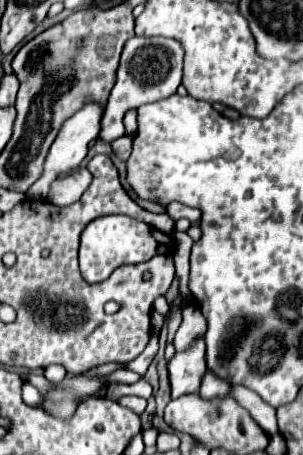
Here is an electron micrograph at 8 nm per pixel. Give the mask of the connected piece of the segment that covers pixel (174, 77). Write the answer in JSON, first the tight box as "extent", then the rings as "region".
{"extent":[98,36,184,142],"region":[[[134,36],[124,44],[122,58],[120,58],[120,68],[118,68],[118,80],[112,88],[110,98],[108,98],[106,112],[104,112],[104,118],[102,118],[102,128],[100,128],[100,134],[98,134],[98,138],[104,140],[104,142],[112,142],[112,140],[116,140],[124,134],[122,118],[128,110],[134,110],[142,104],[158,102],[166,96],[172,96],[182,82],[182,56],[184,56],[182,50],[160,48],[160,50],[144,56],[144,46],[182,46],[182,44],[178,40],[162,38],[162,36],[154,36],[154,38]]]}

